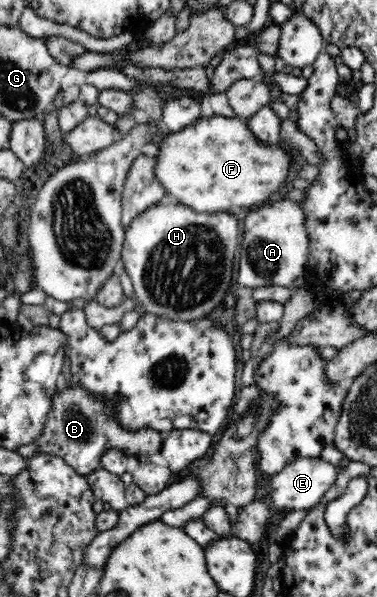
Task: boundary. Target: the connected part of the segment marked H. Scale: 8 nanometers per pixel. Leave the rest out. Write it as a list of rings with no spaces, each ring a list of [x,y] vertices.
[[[158,202],[125,228],[120,261],[146,313],[170,321],[196,321],[208,317],[226,297],[238,249],[238,220],[232,214],[196,213],[185,205]]]

